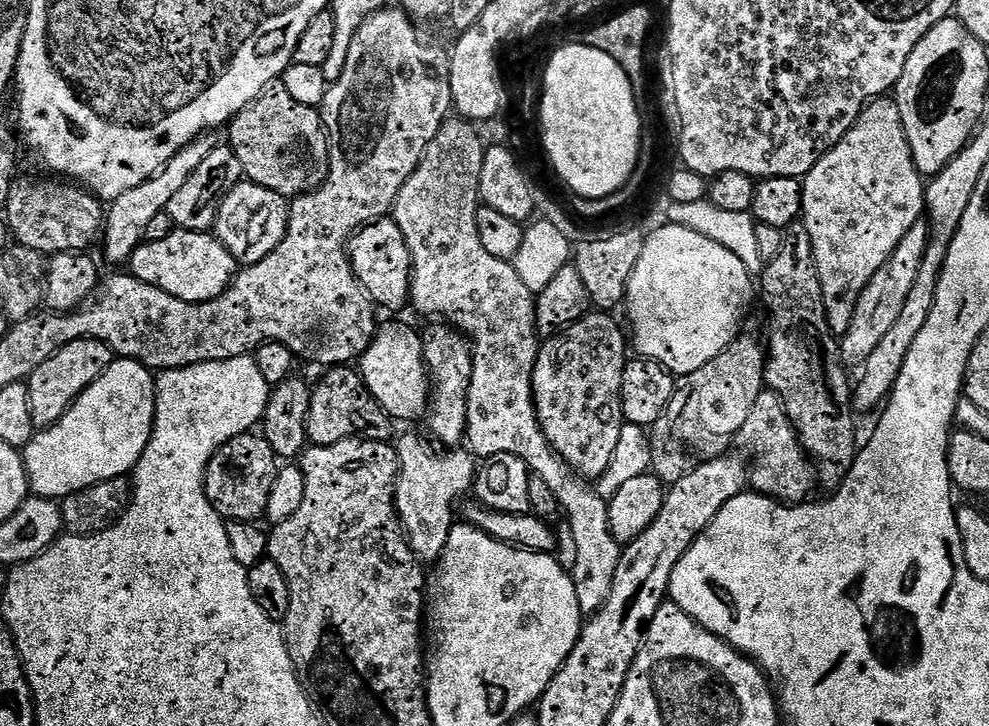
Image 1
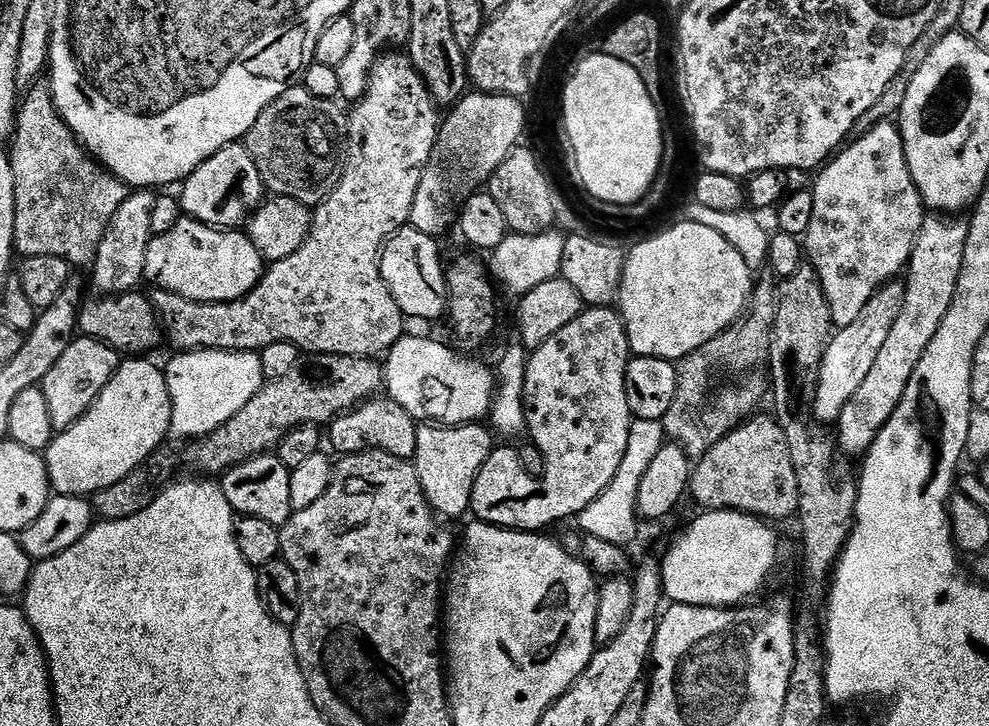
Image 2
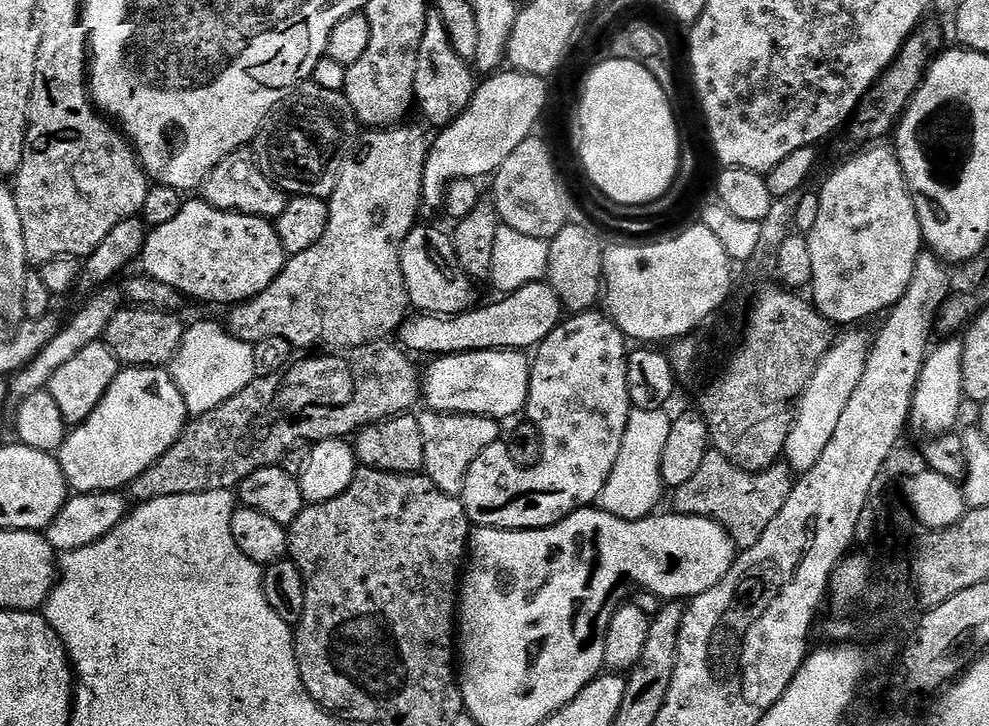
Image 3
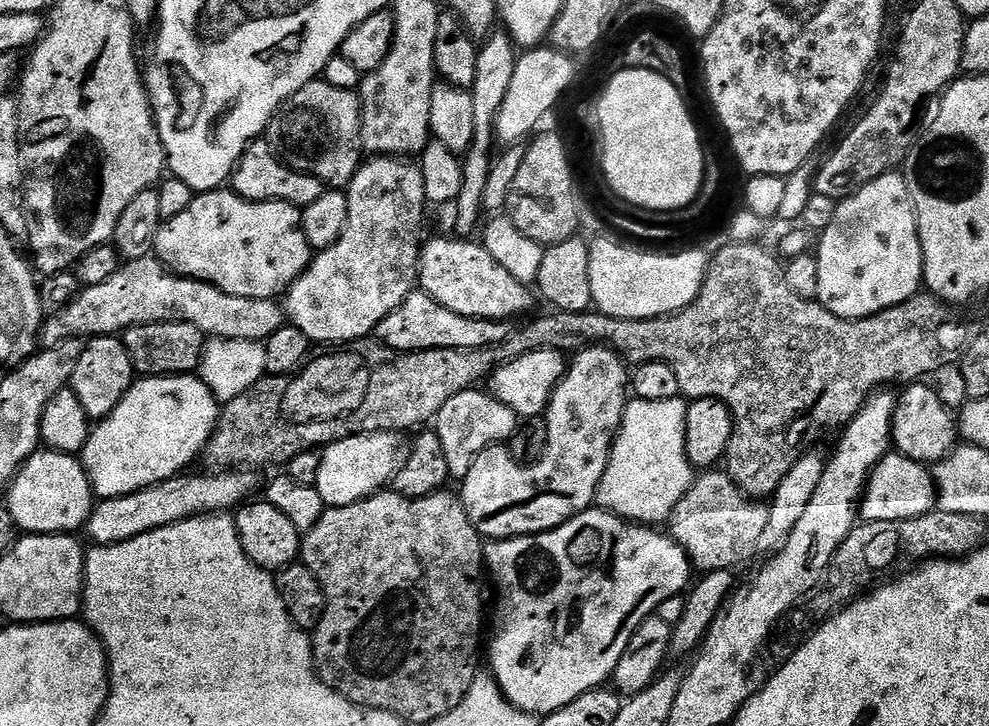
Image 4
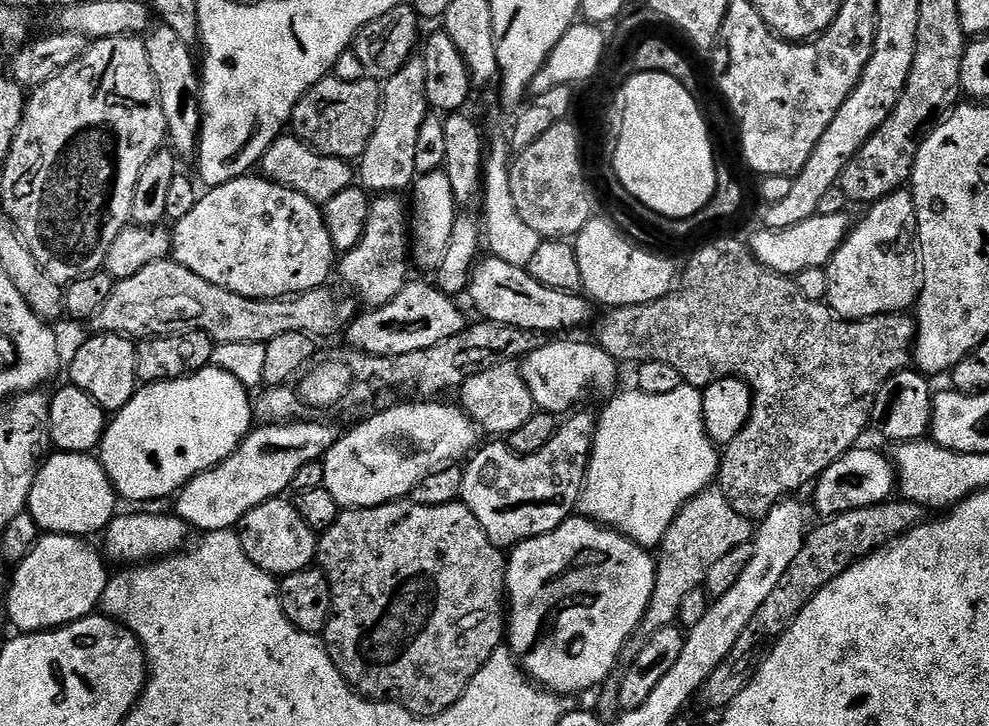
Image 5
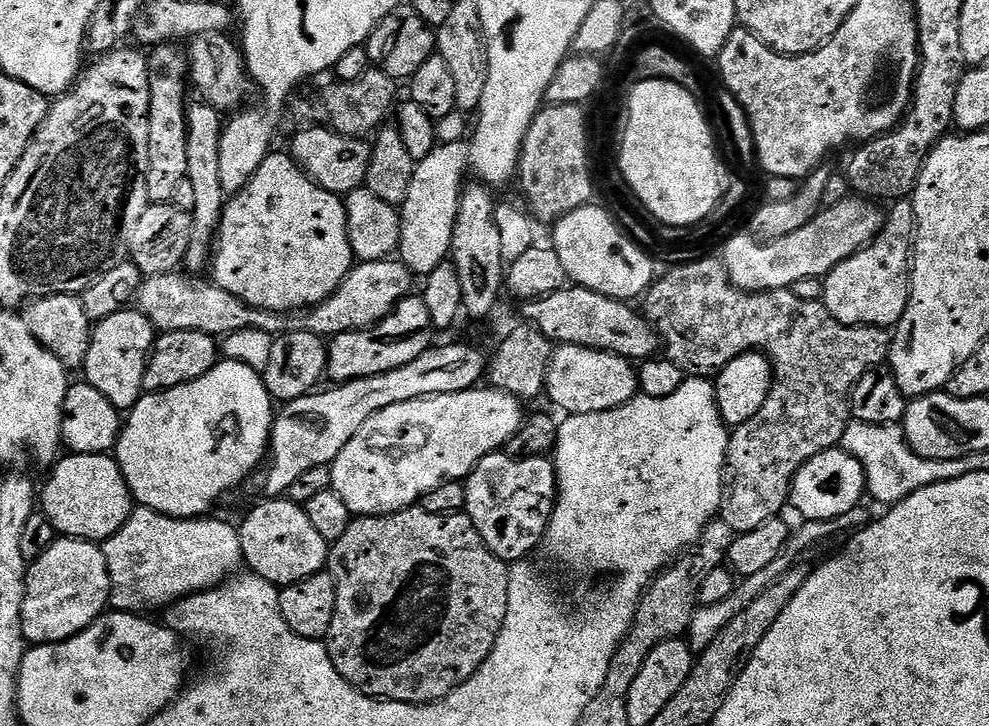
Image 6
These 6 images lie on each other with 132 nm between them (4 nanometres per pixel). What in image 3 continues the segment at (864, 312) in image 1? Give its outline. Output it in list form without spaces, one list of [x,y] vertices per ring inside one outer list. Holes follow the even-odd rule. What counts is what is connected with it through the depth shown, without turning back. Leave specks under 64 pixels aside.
[[[850,330],[846,336],[833,343],[832,349],[822,358],[816,367],[816,373],[805,386],[798,403],[794,408],[794,419],[788,429],[783,459],[793,473],[808,472],[822,458],[826,446],[830,446],[830,438],[834,438],[834,430],[838,430],[838,422],[845,412],[850,398],[854,398],[854,390],[858,390],[858,382],[862,382],[862,374],[868,365],[868,354],[872,351],[873,341],[870,336],[860,330]]]

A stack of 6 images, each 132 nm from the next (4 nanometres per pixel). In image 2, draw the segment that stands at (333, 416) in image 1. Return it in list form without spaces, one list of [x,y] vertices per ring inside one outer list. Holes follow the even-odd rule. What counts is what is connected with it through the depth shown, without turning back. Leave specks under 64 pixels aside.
[[[388,396],[372,397],[355,408],[339,414],[329,423],[328,430],[330,430],[330,444],[340,456],[377,449],[411,461],[417,450],[417,421]]]

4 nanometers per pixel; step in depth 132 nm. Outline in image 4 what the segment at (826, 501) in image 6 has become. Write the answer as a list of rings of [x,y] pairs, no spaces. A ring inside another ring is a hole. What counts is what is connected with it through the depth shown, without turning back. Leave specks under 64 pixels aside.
[[[889,454],[883,456],[868,473],[858,512],[864,520],[905,520],[933,511],[937,504],[933,473],[917,460],[899,454]]]

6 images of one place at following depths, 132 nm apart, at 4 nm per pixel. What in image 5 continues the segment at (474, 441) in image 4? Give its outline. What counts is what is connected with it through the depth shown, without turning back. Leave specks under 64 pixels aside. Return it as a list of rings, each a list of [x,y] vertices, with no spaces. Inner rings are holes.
[[[517,361],[502,362],[484,369],[467,379],[461,385],[460,404],[474,423],[492,436],[507,436],[521,428],[535,413],[533,396],[522,377]]]

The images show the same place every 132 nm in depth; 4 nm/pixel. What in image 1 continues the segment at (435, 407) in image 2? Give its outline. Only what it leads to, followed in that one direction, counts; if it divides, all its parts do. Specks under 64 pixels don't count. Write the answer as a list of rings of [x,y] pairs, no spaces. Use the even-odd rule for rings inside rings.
[[[398,320],[383,321],[377,327],[369,348],[361,356],[358,368],[367,389],[393,421],[412,422],[427,415],[431,401],[431,377],[424,361],[423,337],[410,325]]]

